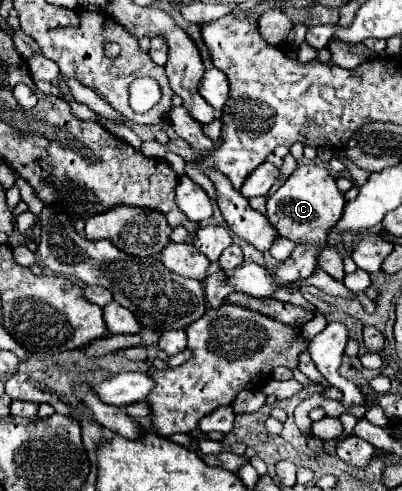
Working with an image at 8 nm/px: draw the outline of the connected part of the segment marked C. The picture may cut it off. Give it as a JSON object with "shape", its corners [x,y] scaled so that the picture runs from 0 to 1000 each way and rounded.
{"shape":[[[761,334],[761,338],[736,342],[721,354],[721,363],[677,399],[667,399],[662,444],[692,468],[697,481],[706,481],[736,497],[756,497],[756,493],[796,497],[801,493],[796,517],[791,517],[791,538],[826,566],[851,570],[856,566],[851,525],[841,521],[841,513],[831,505],[816,505],[811,473],[846,448],[856,415],[861,415],[861,407],[856,407],[851,391],[836,383],[836,367],[816,354],[816,346],[791,334]]]}

